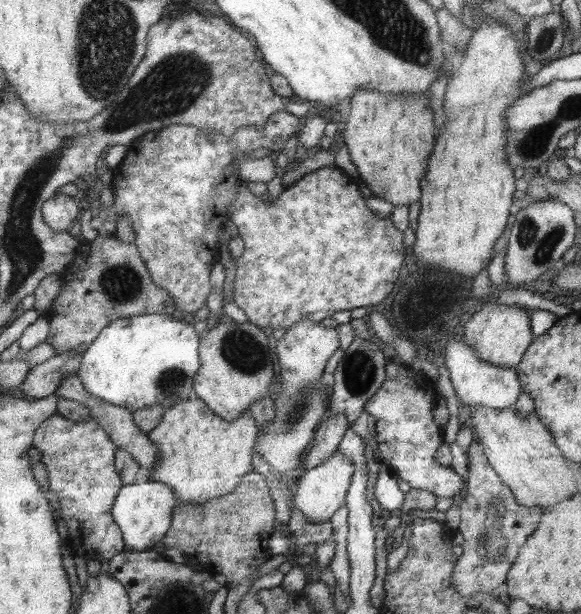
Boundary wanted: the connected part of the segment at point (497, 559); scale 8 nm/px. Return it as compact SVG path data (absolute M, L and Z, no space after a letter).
M473 440L466 452L467 458L467 496L459 505L460 524L455 530L462 538L462 553L455 563L453 570L453 588L463 596L473 596L478 594L489 594L506 580L507 573L511 565L514 564L515 557L518 556L519 549L526 544L527 537L530 537L542 518L541 507L526 507L516 503L516 499L507 486L503 486L502 480L493 472L489 460L485 456L482 443Z

